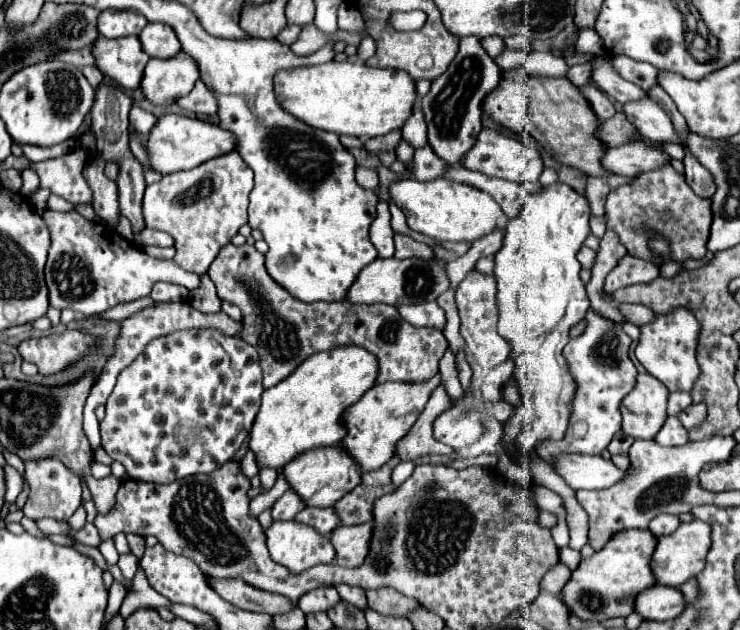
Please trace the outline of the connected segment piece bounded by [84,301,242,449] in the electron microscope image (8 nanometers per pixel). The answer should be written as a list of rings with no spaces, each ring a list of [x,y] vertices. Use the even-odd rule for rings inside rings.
[[[180,301],[180,303],[154,303],[152,307],[146,307],[130,317],[126,317],[124,321],[120,321],[120,333],[116,337],[116,345],[114,345],[114,353],[108,357],[98,381],[94,383],[88,399],[86,399],[86,407],[84,407],[84,433],[92,445],[92,449],[98,449],[100,447],[100,429],[98,429],[98,419],[94,415],[94,409],[98,405],[104,405],[108,395],[112,393],[114,389],[114,383],[116,383],[116,377],[118,373],[130,365],[136,355],[144,349],[144,345],[148,341],[152,341],[154,337],[158,335],[166,335],[166,333],[172,333],[172,331],[180,331],[180,329],[192,329],[192,327],[212,327],[212,329],[220,329],[224,335],[236,335],[240,329],[242,329],[242,321],[234,321],[232,317],[228,317],[226,313],[218,311],[218,313],[202,313],[198,309],[194,309],[188,301]]]

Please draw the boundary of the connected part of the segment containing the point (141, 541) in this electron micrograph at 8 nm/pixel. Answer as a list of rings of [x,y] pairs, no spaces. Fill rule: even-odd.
[[[136,534],[126,535],[131,552],[140,559],[146,549],[145,538]]]

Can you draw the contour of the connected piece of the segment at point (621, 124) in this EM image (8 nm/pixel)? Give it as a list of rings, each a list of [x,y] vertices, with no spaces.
[[[618,111],[612,119],[608,119],[608,121],[604,121],[602,125],[600,125],[600,133],[598,133],[600,137],[602,137],[602,141],[606,141],[610,147],[616,147],[616,145],[622,145],[622,143],[626,143],[626,141],[634,141],[636,139],[636,129],[632,127],[632,123],[630,123],[630,119],[622,113],[622,111]]]

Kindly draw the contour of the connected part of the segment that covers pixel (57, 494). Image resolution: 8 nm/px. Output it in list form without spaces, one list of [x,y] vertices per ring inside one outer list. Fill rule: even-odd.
[[[42,459],[26,463],[26,481],[30,483],[30,495],[24,505],[24,515],[30,519],[64,519],[68,521],[72,513],[82,505],[82,485],[80,479],[68,471],[58,459]]]

